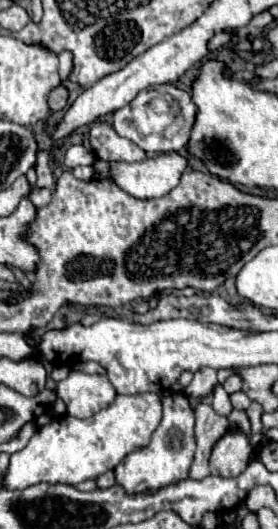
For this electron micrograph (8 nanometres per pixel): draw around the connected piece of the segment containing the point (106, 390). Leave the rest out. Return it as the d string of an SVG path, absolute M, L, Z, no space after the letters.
M70 372L68 378L56 386L56 394L64 400L68 416L76 418L90 418L116 398L116 390L104 374L84 372Z

